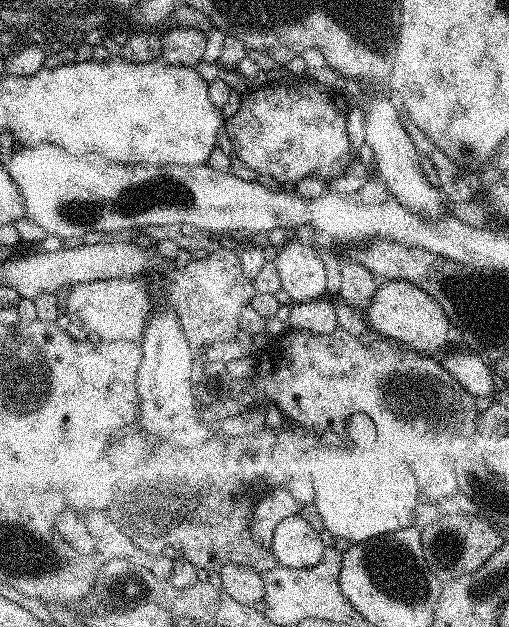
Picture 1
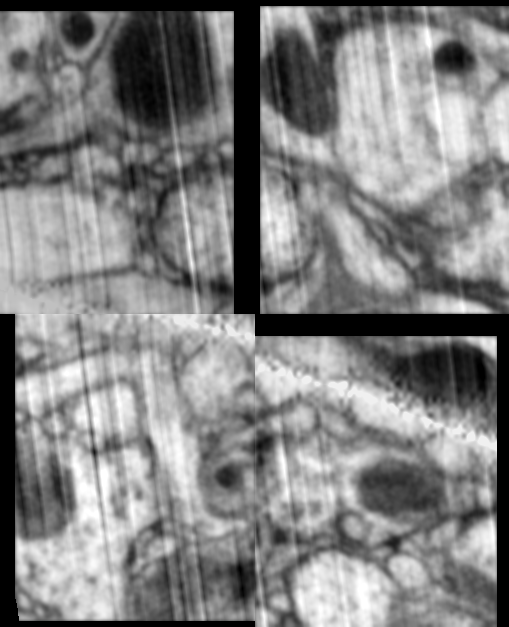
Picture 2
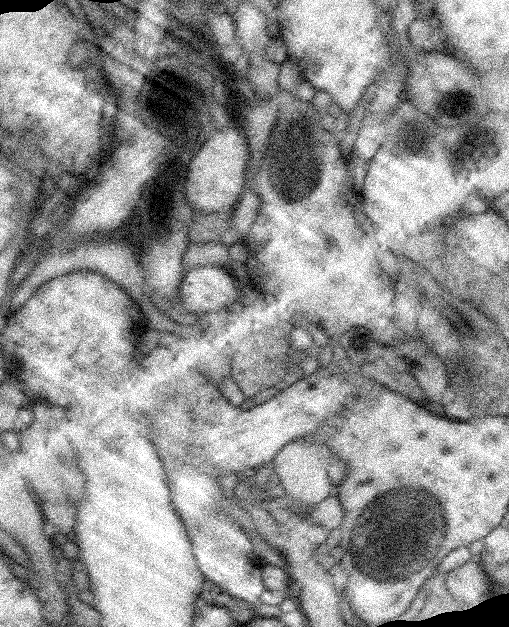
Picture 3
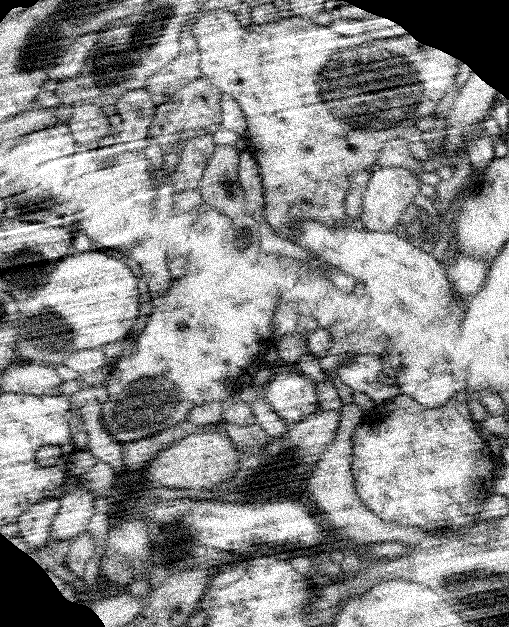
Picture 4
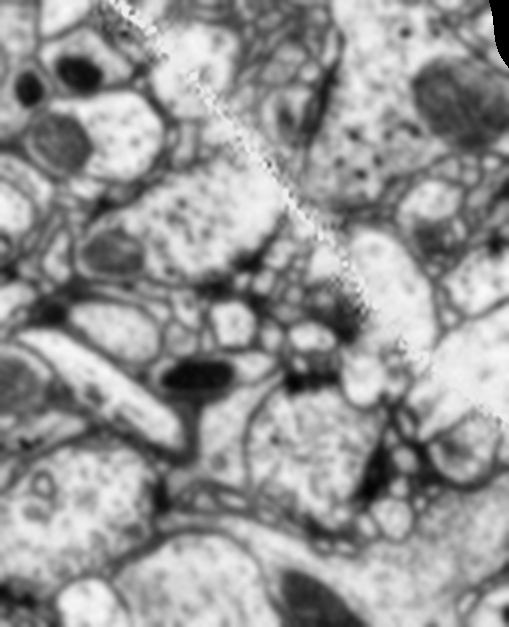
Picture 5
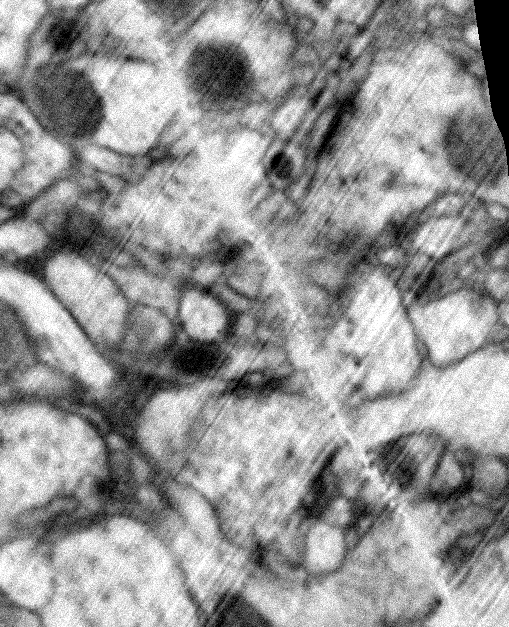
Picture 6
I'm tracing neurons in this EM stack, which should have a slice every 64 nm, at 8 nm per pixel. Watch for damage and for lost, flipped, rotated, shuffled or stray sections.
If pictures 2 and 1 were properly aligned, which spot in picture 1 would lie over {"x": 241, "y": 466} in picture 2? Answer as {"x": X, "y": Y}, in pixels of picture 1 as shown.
{"x": 227, "y": 376}

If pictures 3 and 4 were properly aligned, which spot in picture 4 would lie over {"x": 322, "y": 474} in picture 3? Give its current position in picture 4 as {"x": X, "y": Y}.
{"x": 369, "y": 185}

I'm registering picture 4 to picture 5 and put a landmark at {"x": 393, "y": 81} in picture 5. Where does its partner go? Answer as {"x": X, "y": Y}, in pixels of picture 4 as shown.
{"x": 302, "y": 106}

